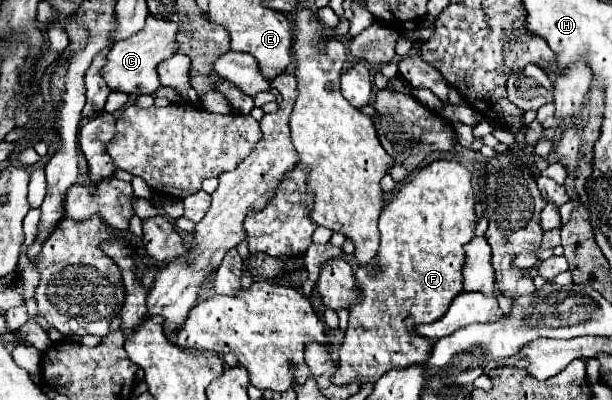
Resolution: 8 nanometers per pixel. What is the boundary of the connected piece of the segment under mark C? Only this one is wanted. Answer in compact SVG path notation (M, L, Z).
M148 17L146 27L136 33L130 39L124 41L116 41L108 53L108 63L102 69L102 77L106 79L108 87L112 91L124 91L124 93L138 93L138 95L150 95L160 87L158 81L158 63L162 63L164 59L172 57L174 53L178 53L178 43L176 43L176 33L178 33L178 25L170 23L170 21L162 21L156 17Z

